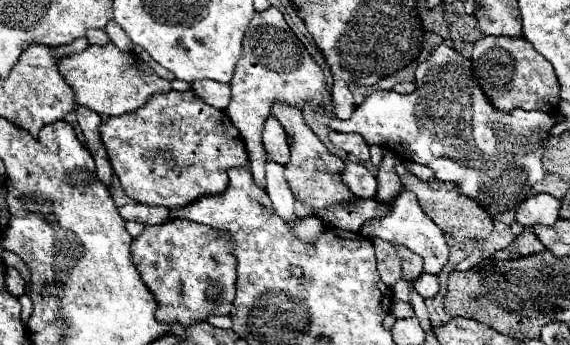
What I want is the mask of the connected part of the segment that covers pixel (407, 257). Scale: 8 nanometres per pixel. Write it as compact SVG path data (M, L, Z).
M392 243L396 247L396 253L400 253L400 259L402 259L402 279L416 279L420 273L422 273L422 259L408 251L408 247L400 247L398 243Z

